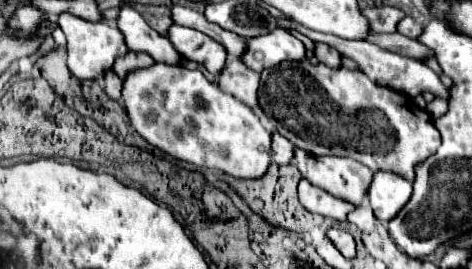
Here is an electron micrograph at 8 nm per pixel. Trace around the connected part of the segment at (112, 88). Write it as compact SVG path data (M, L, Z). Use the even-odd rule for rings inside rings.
M115 71L105 73L105 75L103 75L103 83L105 83L105 93L107 93L113 101L121 103L121 85L123 85L123 81L117 77L117 73L115 73Z

